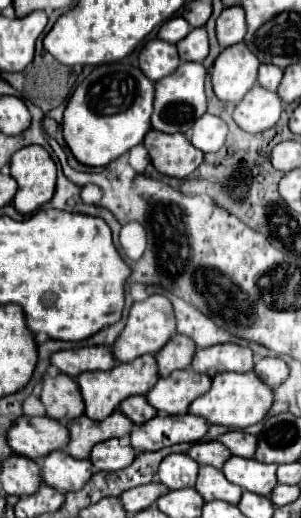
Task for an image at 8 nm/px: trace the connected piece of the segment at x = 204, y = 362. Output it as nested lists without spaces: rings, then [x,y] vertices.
[[[212,345],[206,349],[196,346],[196,355],[192,361],[192,369],[206,375],[218,375],[224,371],[246,373],[254,367],[254,353],[250,347],[242,345]]]

